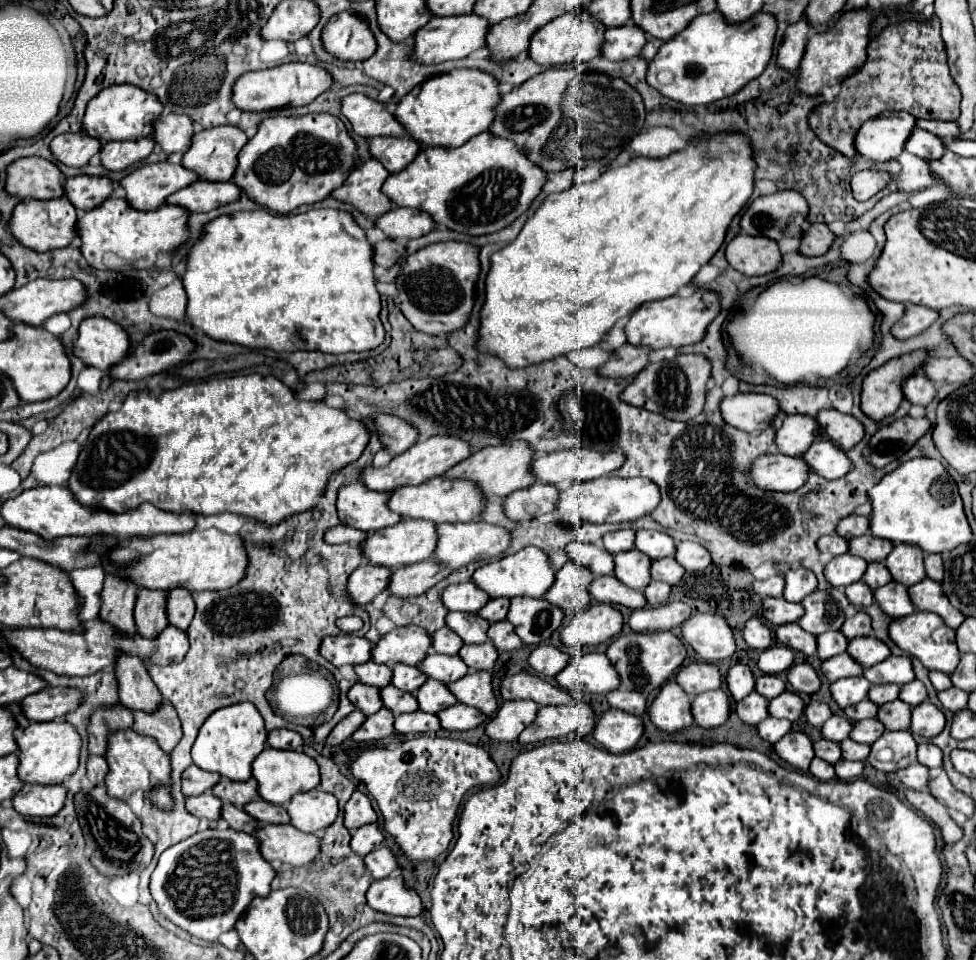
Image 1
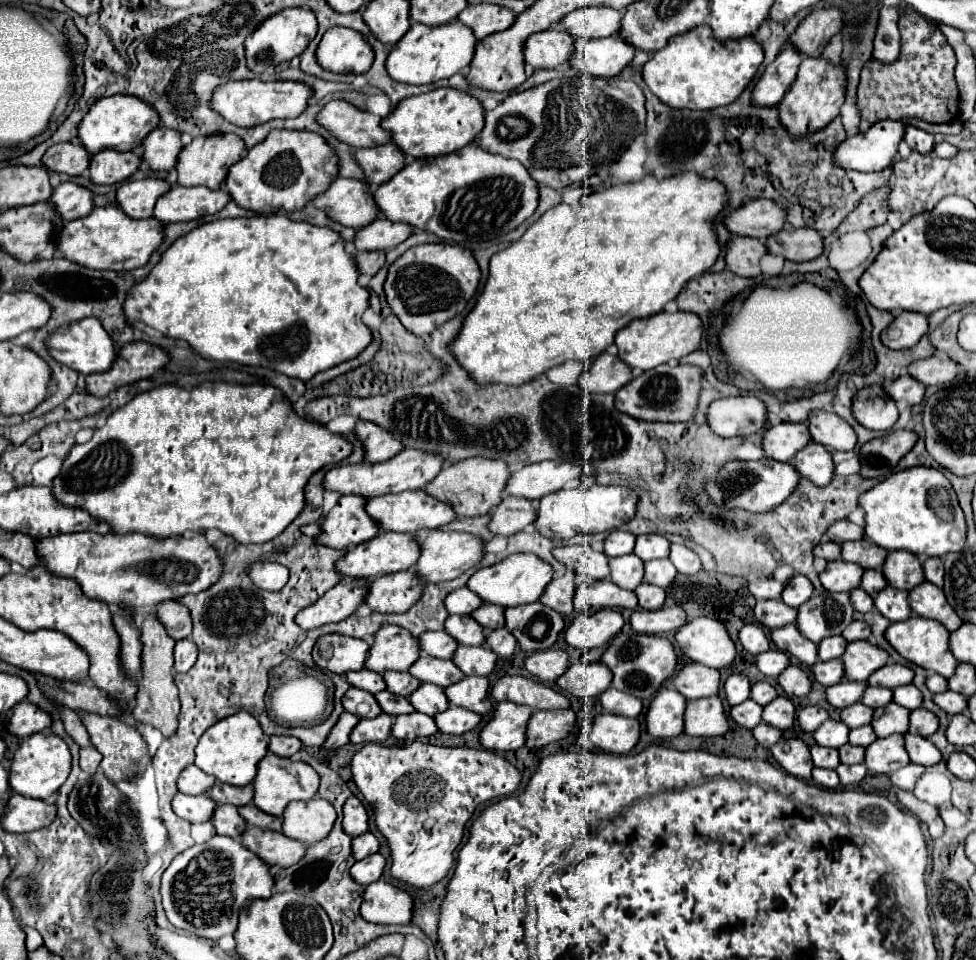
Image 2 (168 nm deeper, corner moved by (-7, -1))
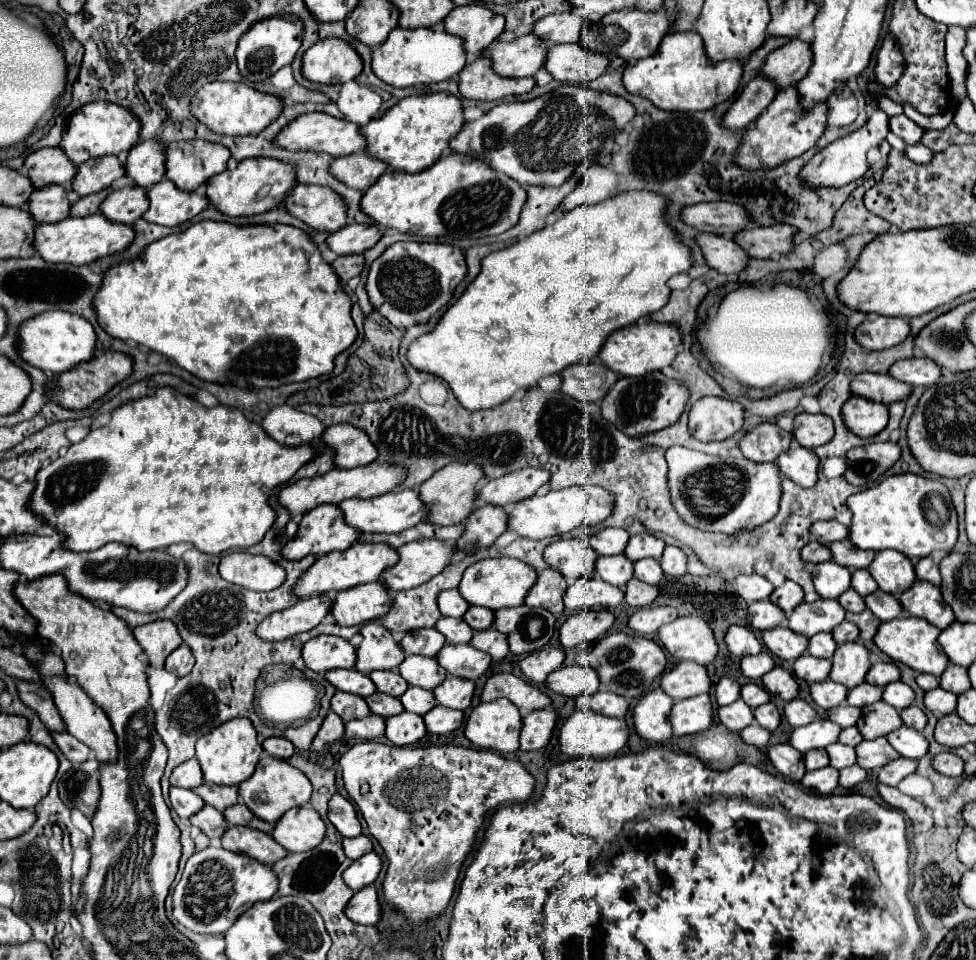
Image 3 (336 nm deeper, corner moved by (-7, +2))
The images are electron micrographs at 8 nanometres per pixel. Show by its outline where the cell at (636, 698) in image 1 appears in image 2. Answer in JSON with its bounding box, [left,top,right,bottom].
[600,687,642,717]

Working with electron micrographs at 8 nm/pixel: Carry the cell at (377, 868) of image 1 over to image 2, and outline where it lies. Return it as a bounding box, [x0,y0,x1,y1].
[350,853,386,885]

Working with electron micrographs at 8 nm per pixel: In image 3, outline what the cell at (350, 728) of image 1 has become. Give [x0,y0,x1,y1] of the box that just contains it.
[310,712,344,752]

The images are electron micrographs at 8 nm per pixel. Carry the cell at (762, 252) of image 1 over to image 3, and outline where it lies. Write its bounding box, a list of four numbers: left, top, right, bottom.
[696,234,748,274]

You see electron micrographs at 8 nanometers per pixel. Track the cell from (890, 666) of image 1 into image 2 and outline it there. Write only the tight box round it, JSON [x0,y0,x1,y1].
[868,665,914,689]

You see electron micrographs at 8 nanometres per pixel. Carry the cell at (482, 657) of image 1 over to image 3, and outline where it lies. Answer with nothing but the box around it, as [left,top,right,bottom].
[436,644,490,680]

